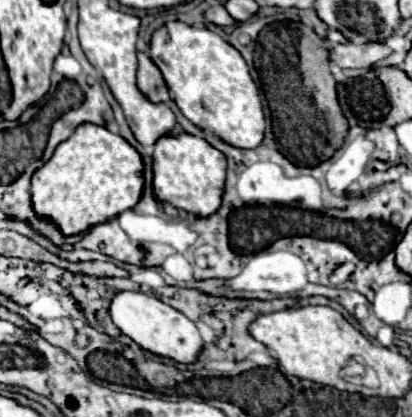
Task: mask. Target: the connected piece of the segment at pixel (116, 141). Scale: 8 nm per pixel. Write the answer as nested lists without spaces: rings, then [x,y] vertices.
[[[84,123],[32,175],[34,213],[56,223],[62,235],[76,235],[88,227],[106,223],[138,203],[144,183],[142,167],[142,157],[126,139],[102,125]]]

